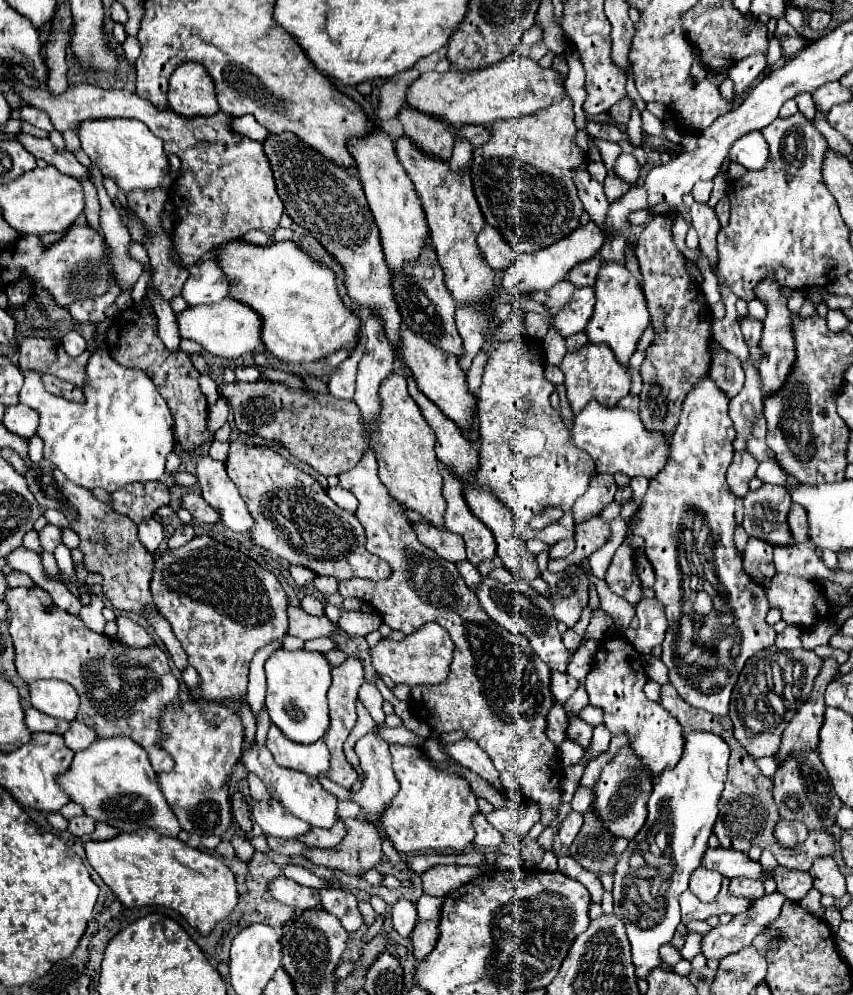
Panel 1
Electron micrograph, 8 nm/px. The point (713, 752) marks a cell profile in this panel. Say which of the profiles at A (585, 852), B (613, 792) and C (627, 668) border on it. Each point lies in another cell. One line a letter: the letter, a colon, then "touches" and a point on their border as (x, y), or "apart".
A: touches (616, 865)
B: touches (646, 811)
C: touches (677, 762)

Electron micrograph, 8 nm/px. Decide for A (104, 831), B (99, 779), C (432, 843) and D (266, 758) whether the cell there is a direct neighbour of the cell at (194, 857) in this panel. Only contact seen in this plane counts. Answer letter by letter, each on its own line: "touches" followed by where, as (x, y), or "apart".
A: touches (104, 839)
B: touches (148, 827)
C: apart
D: apart

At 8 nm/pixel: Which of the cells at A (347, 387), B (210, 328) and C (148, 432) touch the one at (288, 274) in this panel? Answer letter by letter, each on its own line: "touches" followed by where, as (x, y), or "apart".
A: touches (358, 343)
B: touches (259, 315)
C: apart

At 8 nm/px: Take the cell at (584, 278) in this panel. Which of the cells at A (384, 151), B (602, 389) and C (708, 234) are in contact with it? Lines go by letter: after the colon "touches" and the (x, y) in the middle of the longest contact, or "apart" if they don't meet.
A: apart
B: apart
C: apart

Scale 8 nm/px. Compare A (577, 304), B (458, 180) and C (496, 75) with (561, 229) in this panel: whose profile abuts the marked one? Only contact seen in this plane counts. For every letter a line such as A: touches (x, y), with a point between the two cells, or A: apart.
A: apart
B: touches (475, 195)
C: touches (530, 113)

